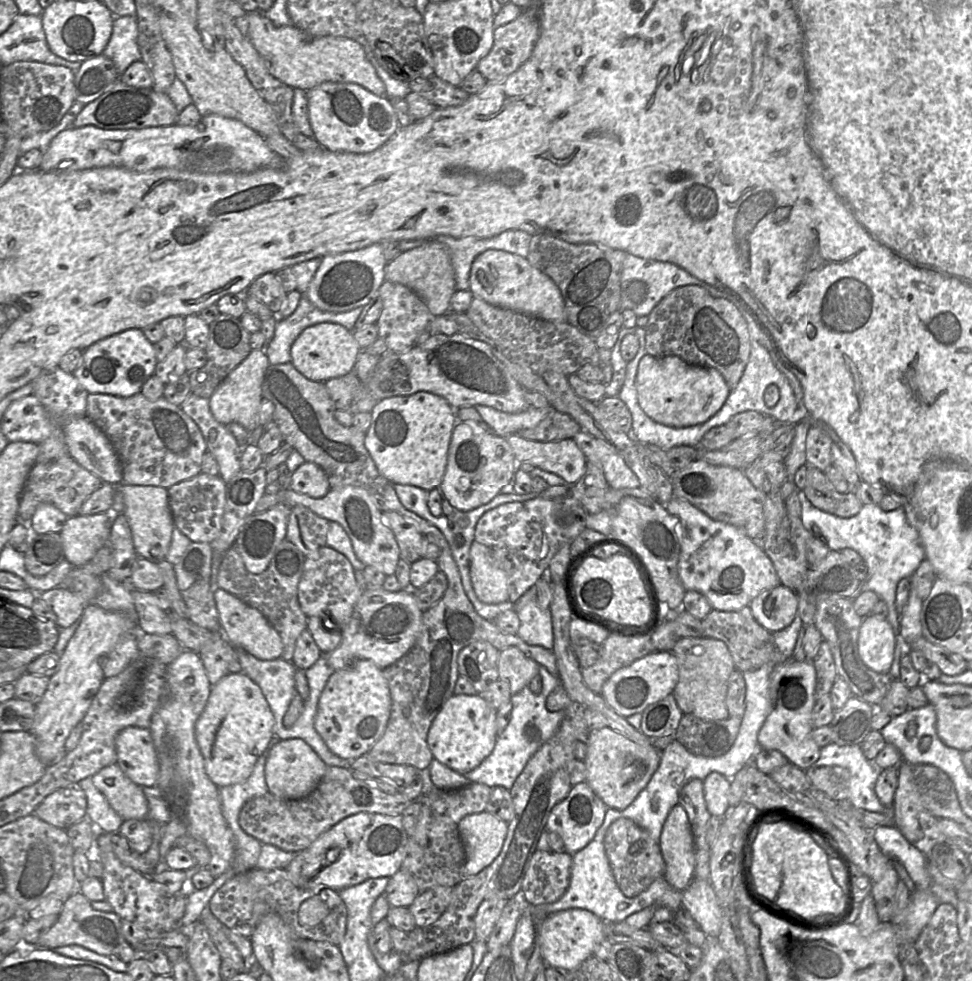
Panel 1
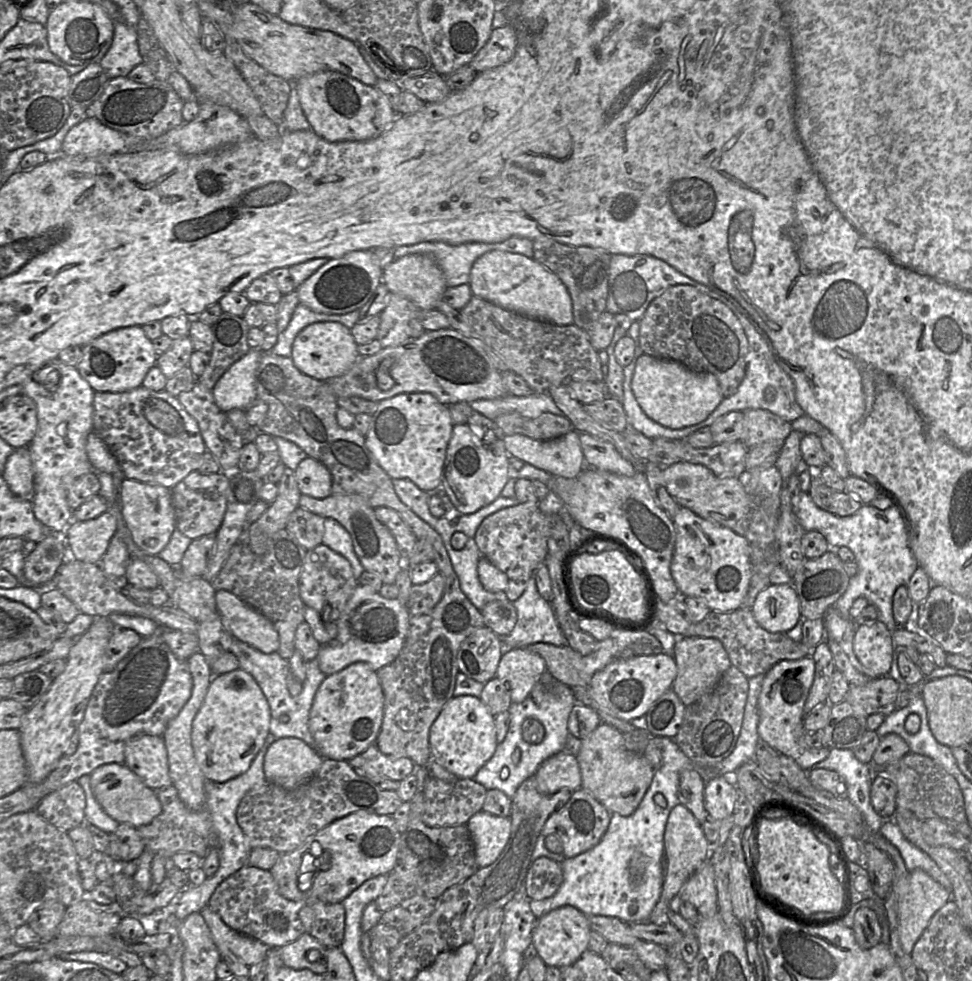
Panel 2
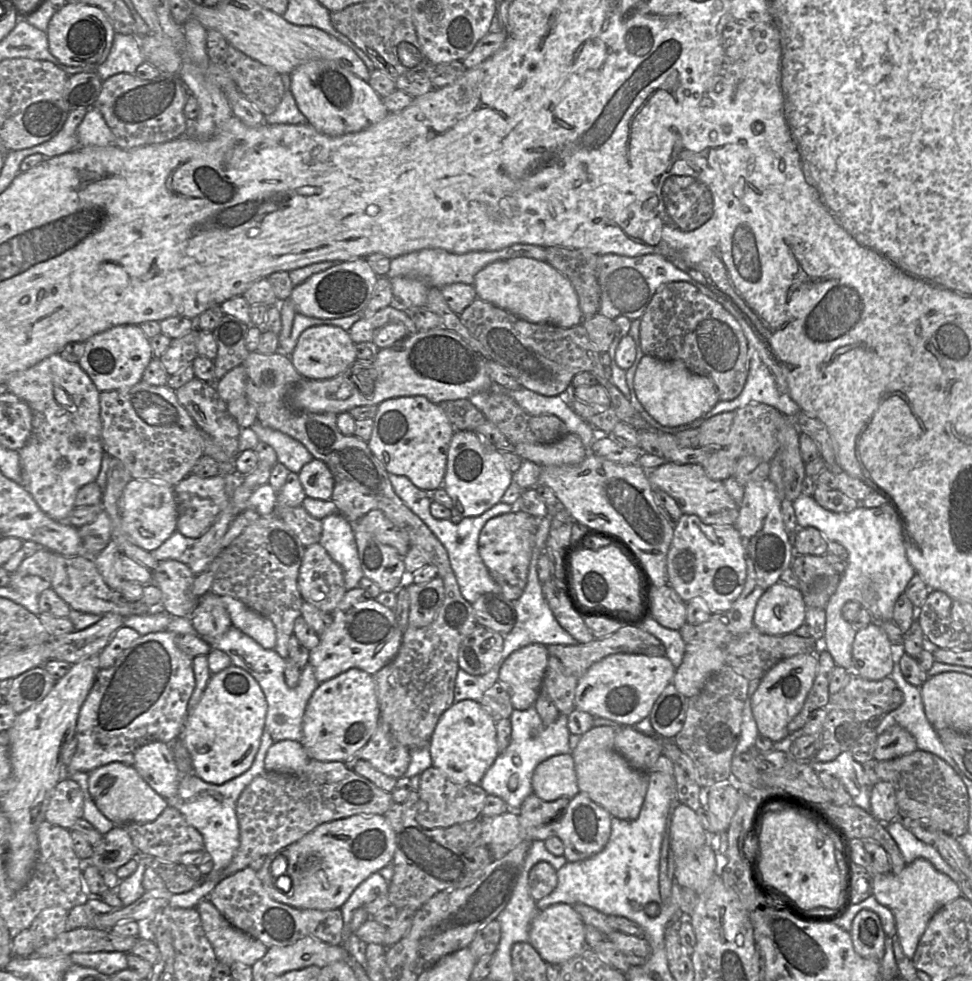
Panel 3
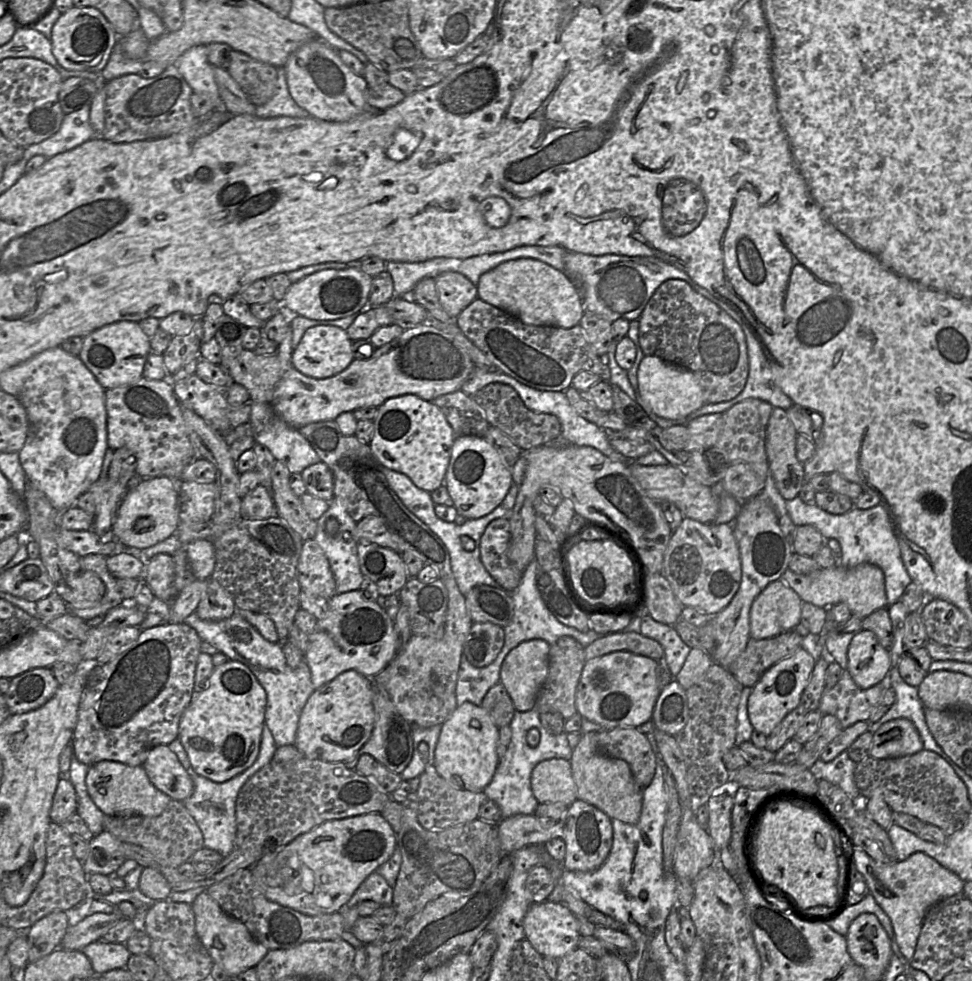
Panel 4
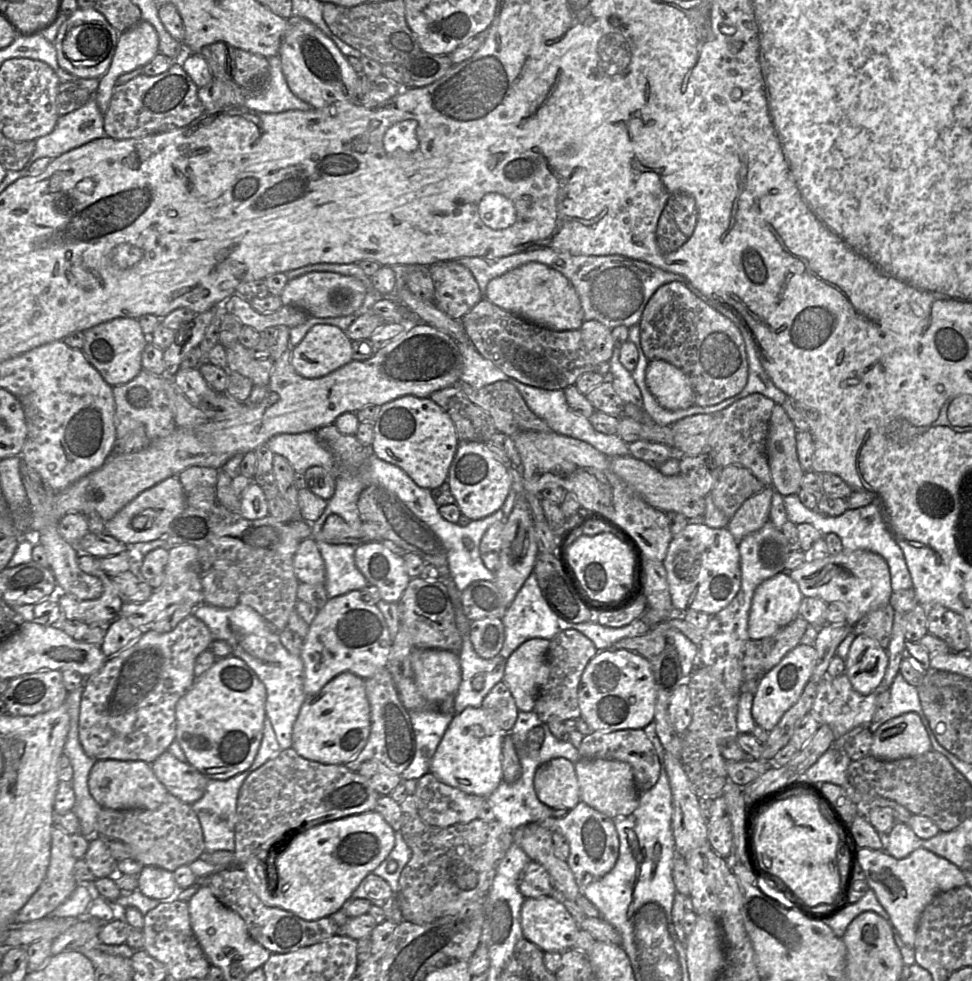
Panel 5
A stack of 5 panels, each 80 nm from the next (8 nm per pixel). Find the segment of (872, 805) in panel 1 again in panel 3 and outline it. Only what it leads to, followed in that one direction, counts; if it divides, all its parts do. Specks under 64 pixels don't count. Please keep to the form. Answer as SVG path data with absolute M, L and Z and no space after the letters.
M842 751L830 762L810 761L810 763L817 773L827 772L839 779L850 794L852 804L870 813L871 787L868 786L863 766L853 758L851 751Z

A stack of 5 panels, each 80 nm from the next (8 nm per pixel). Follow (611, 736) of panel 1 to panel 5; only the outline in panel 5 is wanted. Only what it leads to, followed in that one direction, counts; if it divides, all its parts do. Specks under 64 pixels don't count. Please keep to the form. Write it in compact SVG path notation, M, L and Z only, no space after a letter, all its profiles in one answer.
M580 758L573 763L579 784L580 800L610 819L632 814L639 805L632 768L628 763L602 758Z

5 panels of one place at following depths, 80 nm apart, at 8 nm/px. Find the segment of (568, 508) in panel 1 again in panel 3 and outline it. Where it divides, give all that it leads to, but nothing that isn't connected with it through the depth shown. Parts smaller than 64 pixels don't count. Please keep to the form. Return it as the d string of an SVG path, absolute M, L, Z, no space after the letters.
M519 510L495 516L488 520L479 536L479 553L491 576L509 600L517 600L523 593L528 578L538 519Z

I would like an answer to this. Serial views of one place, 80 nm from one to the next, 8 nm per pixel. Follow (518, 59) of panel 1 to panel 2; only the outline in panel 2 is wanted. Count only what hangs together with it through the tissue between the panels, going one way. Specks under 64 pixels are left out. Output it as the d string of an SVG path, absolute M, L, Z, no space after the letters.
M510 24L493 29L488 42L475 55L469 65L477 73L500 67L514 57L516 47L517 35Z

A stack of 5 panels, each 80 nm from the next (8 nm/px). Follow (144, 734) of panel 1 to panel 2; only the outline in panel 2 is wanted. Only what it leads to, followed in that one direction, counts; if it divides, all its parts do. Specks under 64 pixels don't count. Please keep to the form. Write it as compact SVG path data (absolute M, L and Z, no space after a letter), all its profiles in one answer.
M161 736L133 737L126 742L124 754L124 765L149 788L158 790L172 784L167 749Z

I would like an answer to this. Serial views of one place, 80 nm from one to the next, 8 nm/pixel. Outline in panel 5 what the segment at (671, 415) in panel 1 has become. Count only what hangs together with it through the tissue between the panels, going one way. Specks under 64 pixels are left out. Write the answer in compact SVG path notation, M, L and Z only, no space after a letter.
M650 360L645 372L646 385L660 406L675 411L693 405L688 377L665 360Z

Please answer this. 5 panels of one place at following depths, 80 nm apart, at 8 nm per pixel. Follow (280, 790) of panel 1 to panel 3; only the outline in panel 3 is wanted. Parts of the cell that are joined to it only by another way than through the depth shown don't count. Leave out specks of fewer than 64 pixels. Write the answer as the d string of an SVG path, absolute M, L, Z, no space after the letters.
M294 740L274 742L267 751L264 765L265 771L297 774L310 761L303 745Z

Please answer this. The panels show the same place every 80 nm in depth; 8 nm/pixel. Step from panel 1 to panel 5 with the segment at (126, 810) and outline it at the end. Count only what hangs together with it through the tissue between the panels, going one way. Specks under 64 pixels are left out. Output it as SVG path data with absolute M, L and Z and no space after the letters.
M101 760L92 767L88 778L89 792L102 807L113 810L157 809L167 797L165 786L143 761Z

